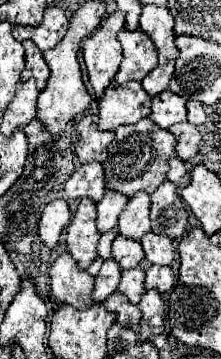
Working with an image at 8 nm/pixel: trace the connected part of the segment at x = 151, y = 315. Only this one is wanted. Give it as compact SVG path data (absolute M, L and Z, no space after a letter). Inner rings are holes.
M147 290L145 296L139 302L139 310L143 312L143 318L139 322L141 326L141 340L147 342L149 336L163 332L163 318L165 318L165 304L159 292Z

